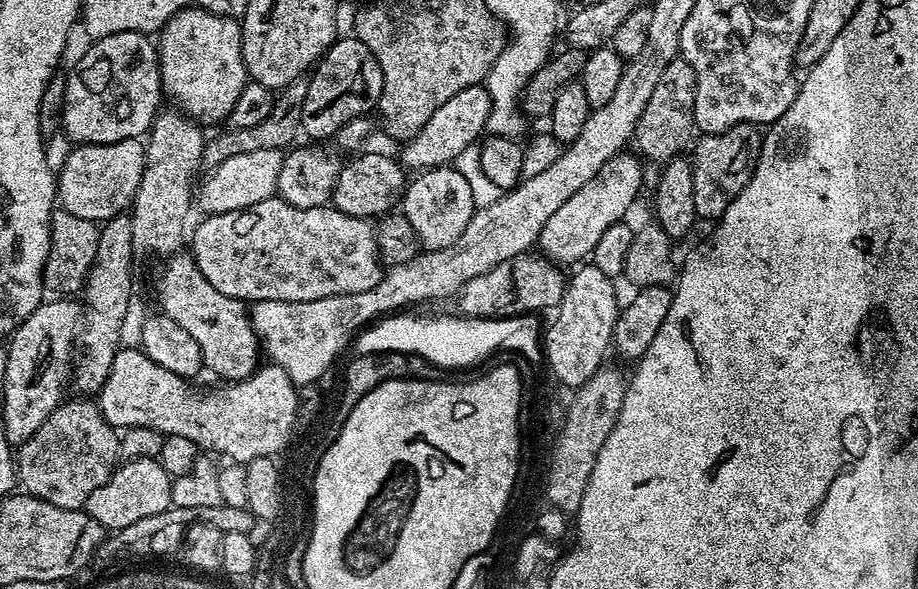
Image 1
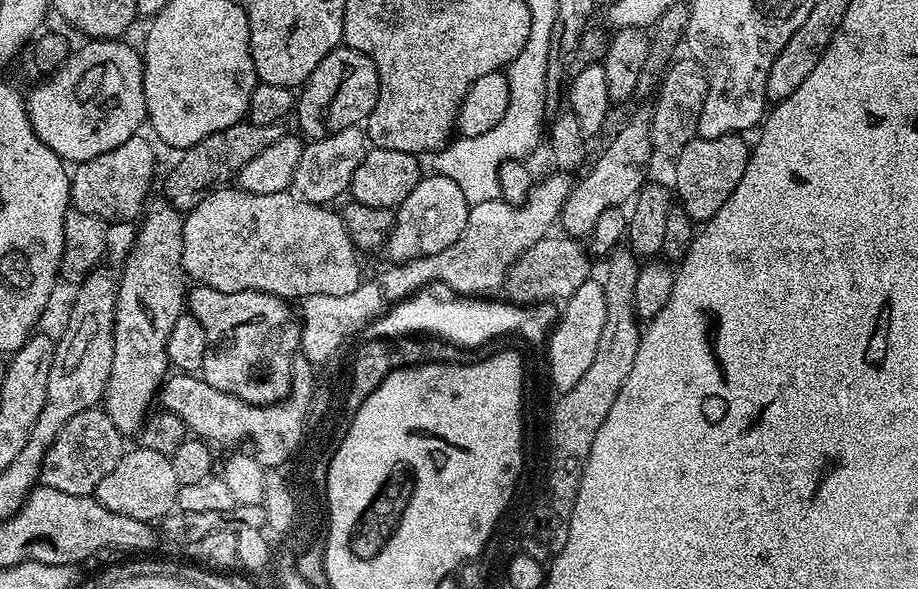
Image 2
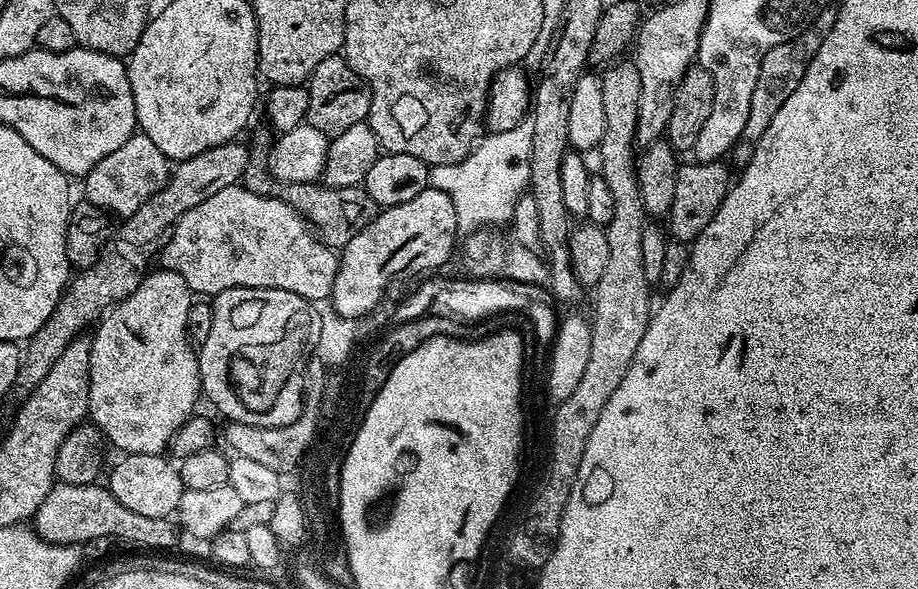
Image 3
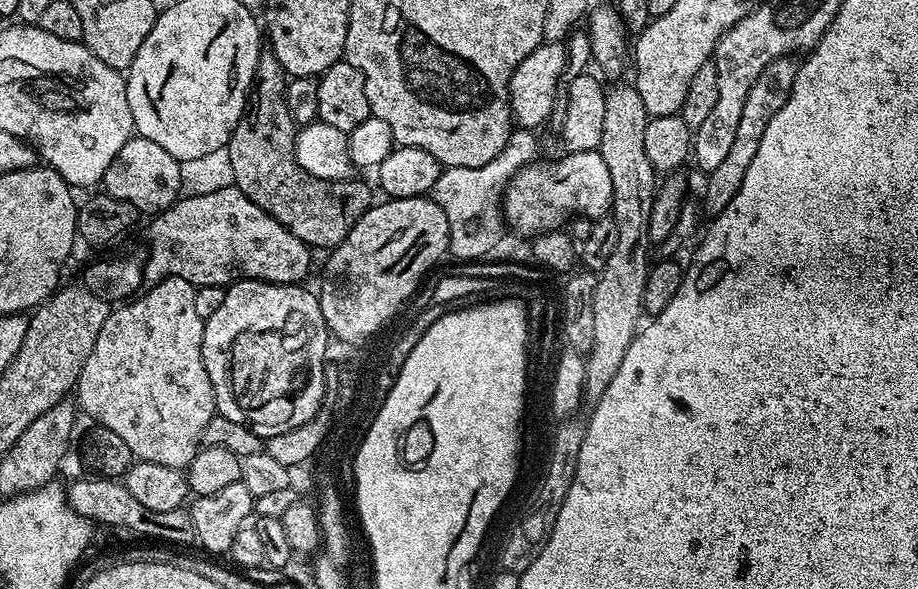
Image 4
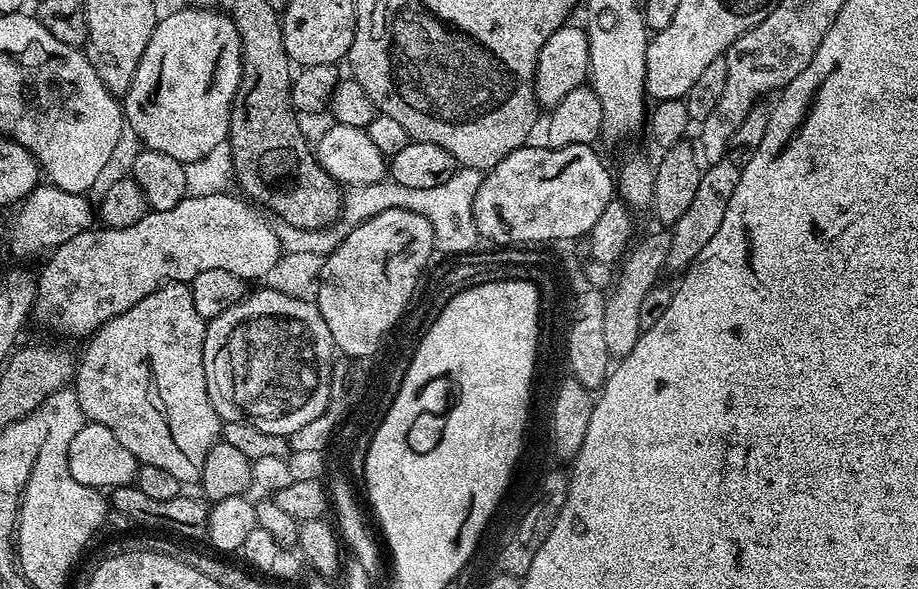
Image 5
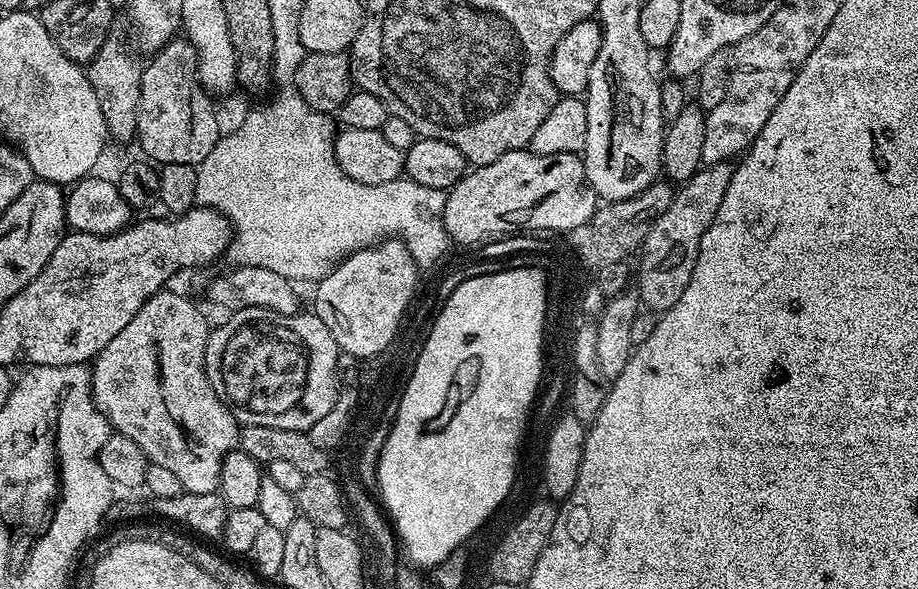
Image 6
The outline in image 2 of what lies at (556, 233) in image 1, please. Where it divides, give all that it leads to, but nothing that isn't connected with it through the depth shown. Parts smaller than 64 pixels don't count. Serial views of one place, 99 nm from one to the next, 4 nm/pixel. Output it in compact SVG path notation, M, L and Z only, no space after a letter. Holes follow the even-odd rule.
M647 111L640 112L633 120L628 120L612 136L612 141L604 148L604 153L596 160L588 176L581 175L572 185L572 192L566 198L564 209L560 211L559 227L573 238L584 238L591 233L598 222L602 210L618 208L628 203L644 187L648 176L648 163L654 157L651 138L652 122Z

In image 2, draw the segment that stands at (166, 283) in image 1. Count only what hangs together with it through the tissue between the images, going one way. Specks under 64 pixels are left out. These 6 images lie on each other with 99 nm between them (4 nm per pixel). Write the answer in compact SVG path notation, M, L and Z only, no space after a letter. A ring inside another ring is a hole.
M196 286L187 293L186 308L205 328L210 354L204 360L202 379L247 404L277 404L292 389L292 360L300 352L300 321L289 301L273 292L219 292Z

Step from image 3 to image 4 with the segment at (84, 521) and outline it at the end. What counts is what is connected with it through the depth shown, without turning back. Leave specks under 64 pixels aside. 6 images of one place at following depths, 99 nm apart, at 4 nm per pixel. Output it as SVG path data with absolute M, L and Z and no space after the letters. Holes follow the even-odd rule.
M91 478L92 480L76 480L67 485L68 505L79 516L85 516L93 525L105 524L108 528L129 528L140 536L149 536L149 541L163 542L168 546L184 546L180 544L196 544L196 531L190 514L184 508L178 510L146 510L126 490L126 486L116 478Z

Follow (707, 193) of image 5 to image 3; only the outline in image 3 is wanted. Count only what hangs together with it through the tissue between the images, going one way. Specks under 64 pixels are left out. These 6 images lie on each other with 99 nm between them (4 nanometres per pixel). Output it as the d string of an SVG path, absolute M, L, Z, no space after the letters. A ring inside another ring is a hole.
M832 6L824 8L816 15L816 20L812 23L811 28L790 38L790 42L782 42L778 46L774 46L764 55L762 66L758 70L758 82L754 82L754 94L750 97L750 115L746 118L743 139L730 153L733 165L736 163L737 166L743 166L750 162L756 149L753 142L760 140L762 134L766 134L766 129L770 126L774 114L778 114L778 110L782 110L782 105L786 103L786 98L790 98L790 94L794 94L794 90L798 90L798 82L802 82L802 74L806 74L806 66L810 66L814 54L818 54L818 46L822 46L824 35L832 29L835 21L836 8Z

